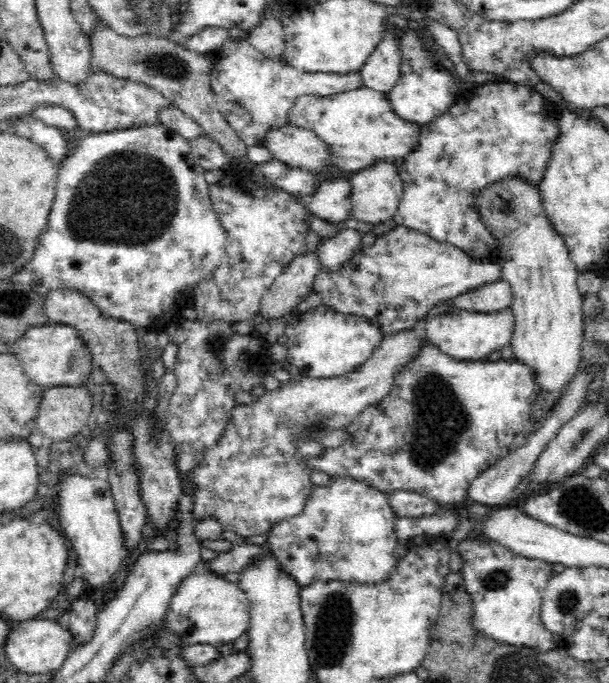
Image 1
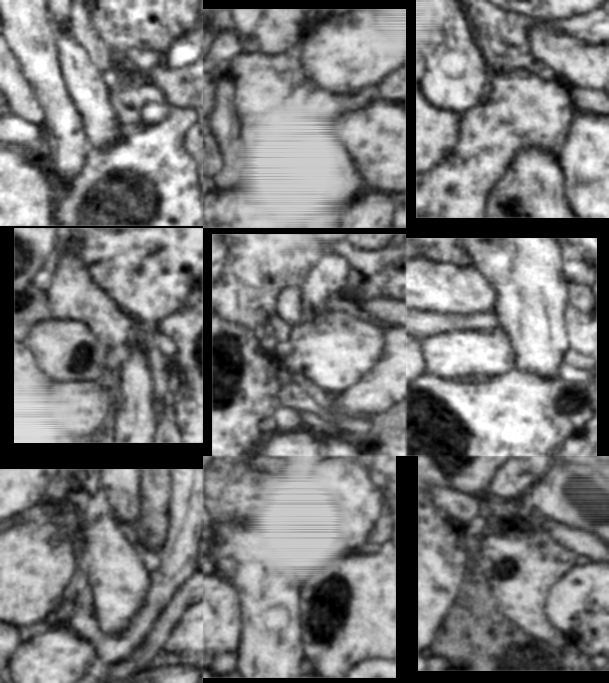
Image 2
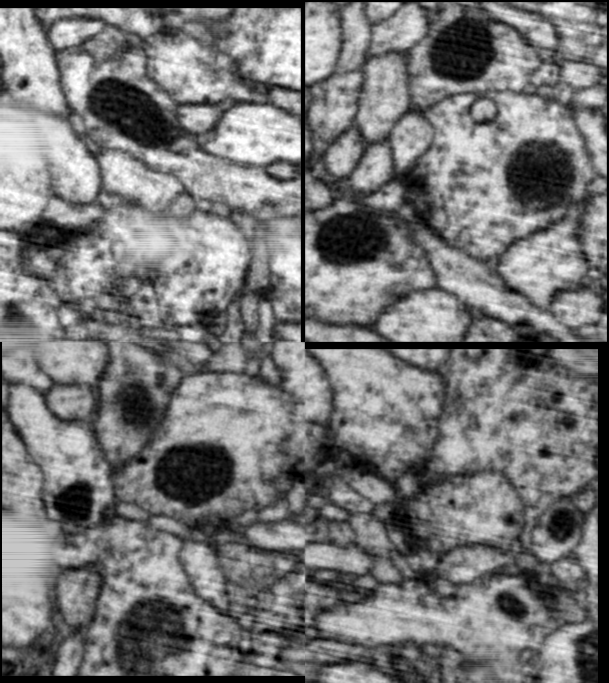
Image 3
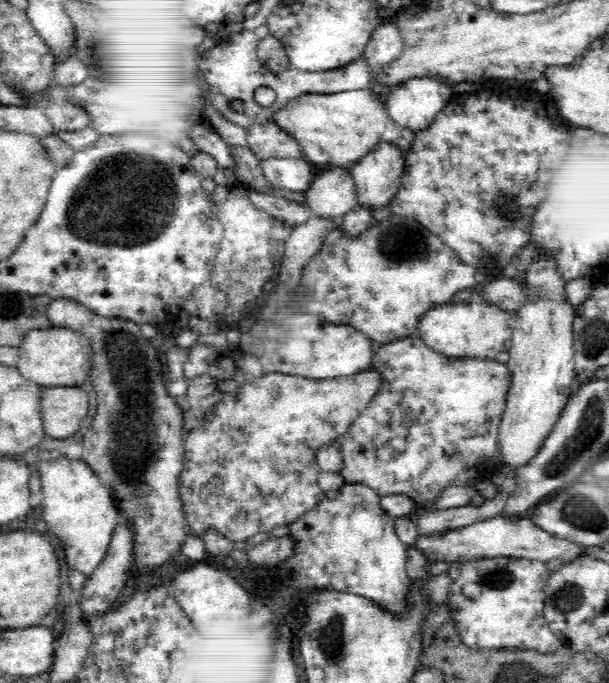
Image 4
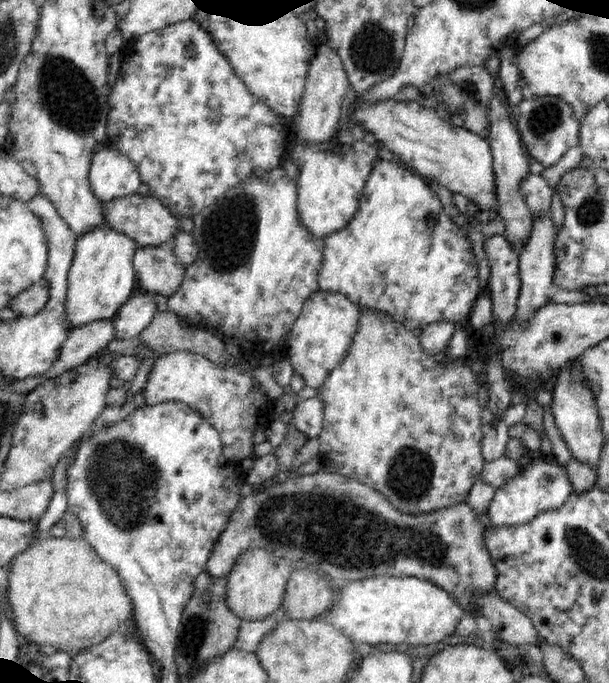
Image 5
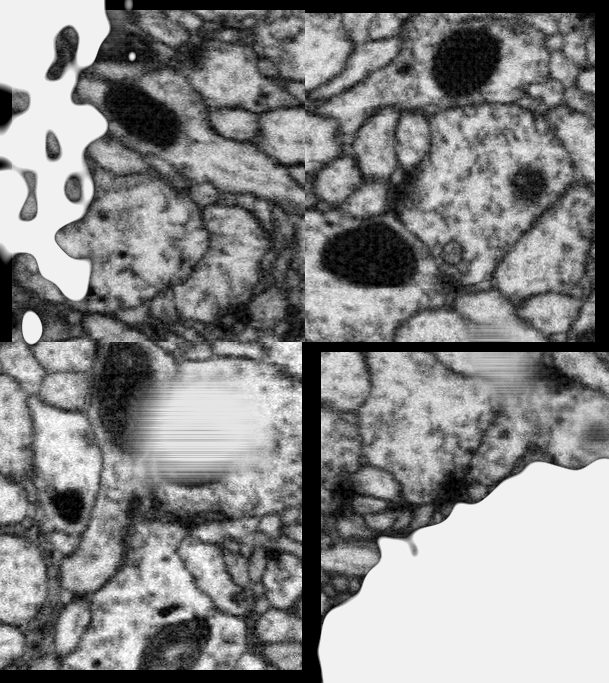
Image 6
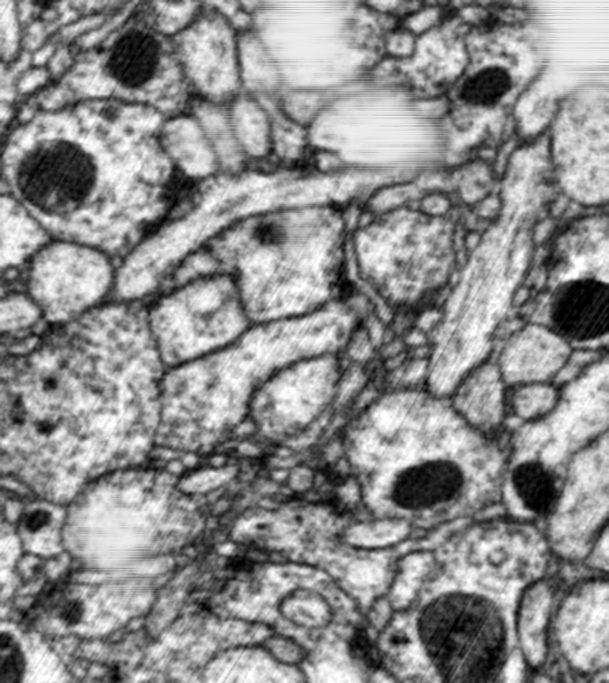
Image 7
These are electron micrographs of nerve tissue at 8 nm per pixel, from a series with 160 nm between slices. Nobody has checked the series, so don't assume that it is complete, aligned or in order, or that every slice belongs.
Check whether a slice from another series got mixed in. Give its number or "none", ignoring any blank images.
none

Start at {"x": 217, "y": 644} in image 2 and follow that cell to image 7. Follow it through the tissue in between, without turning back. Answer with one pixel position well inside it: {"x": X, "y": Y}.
{"x": 411, "y": 571}

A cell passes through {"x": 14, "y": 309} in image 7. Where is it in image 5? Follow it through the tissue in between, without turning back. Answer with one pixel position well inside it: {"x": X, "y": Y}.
{"x": 317, "y": 119}

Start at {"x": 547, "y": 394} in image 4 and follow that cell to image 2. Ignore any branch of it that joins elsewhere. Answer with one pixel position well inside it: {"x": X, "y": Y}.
{"x": 529, "y": 209}

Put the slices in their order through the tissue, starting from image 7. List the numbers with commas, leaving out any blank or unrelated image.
7, 3, 6, 5, 4, 1, 2

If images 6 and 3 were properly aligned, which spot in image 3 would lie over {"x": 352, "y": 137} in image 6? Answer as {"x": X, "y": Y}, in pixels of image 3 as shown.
{"x": 353, "y": 125}

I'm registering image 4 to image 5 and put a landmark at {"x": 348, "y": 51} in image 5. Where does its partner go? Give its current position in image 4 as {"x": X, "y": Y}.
{"x": 596, "y": 308}

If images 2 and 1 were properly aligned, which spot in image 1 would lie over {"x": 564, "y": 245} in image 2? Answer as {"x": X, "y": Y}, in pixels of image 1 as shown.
{"x": 571, "y": 221}

